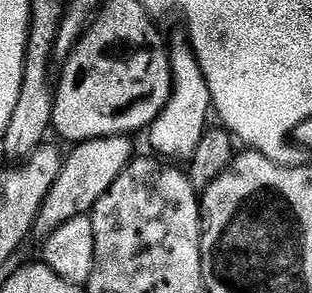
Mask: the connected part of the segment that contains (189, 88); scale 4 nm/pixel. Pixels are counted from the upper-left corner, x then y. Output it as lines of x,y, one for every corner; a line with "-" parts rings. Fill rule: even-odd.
186,37
170,39
171,56
171,95
157,120
149,128
151,146
160,159
170,160
175,164
186,163
197,152
197,144
201,144
201,136
209,128
207,117
212,117
213,107
209,84
205,84
205,76
201,66
197,64
191,43

